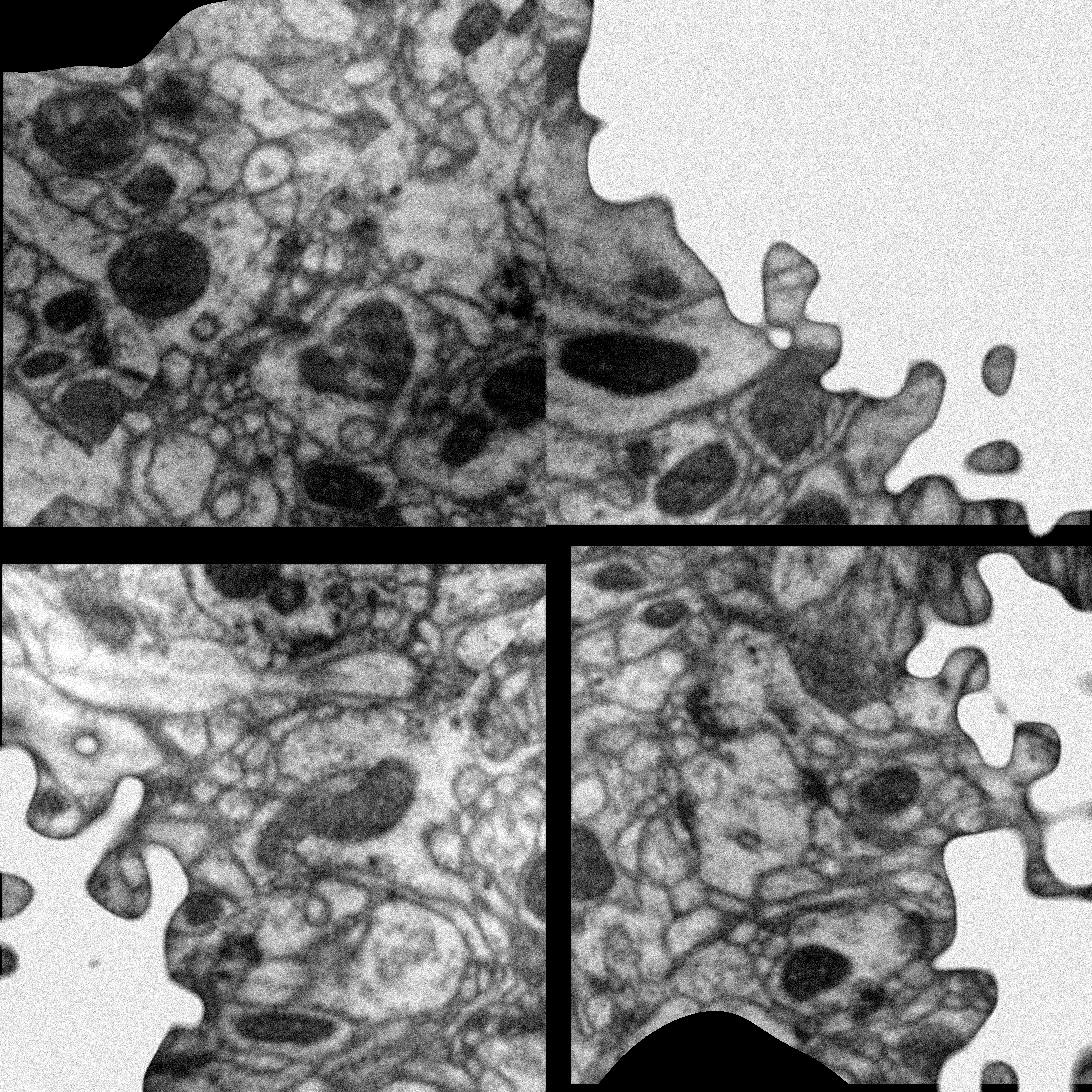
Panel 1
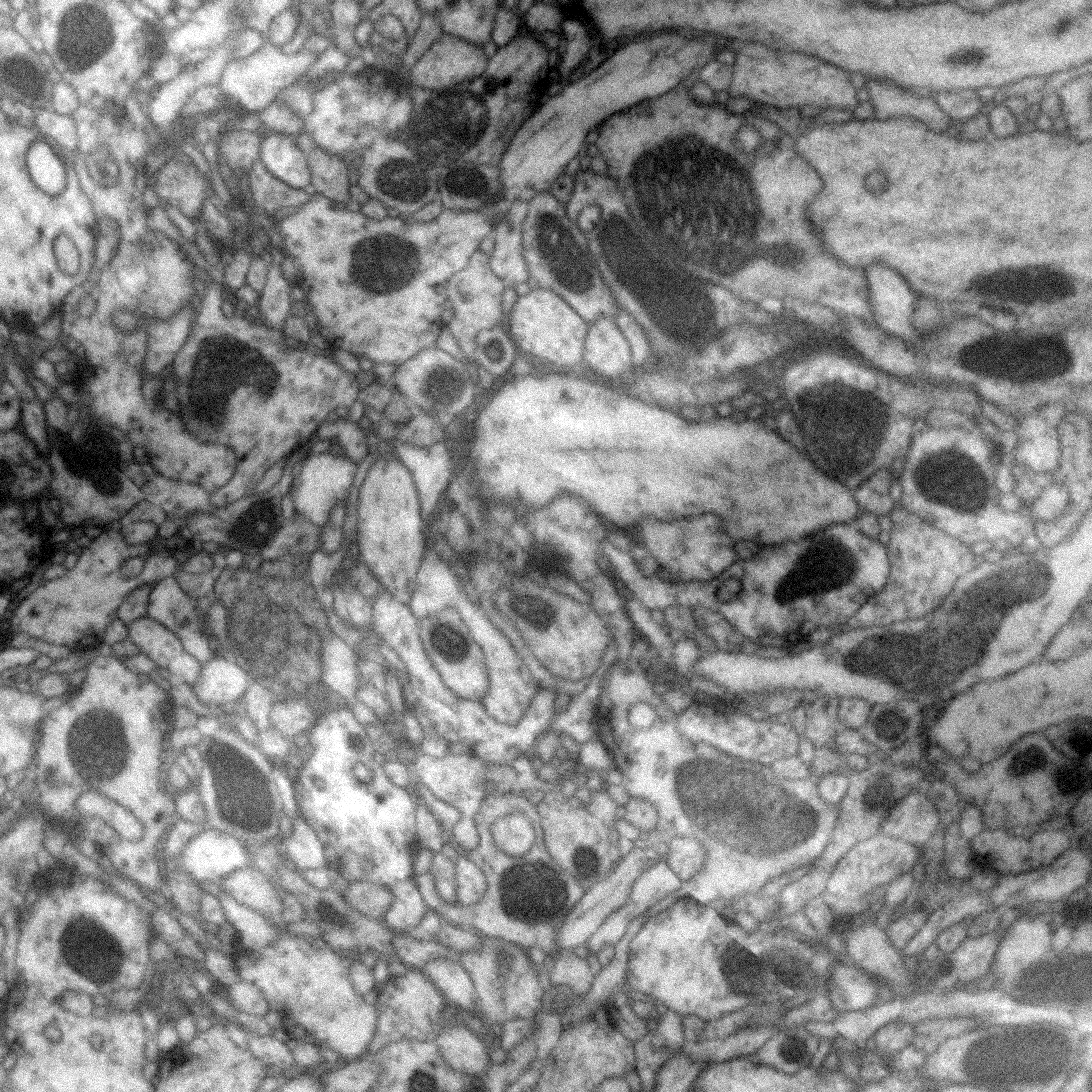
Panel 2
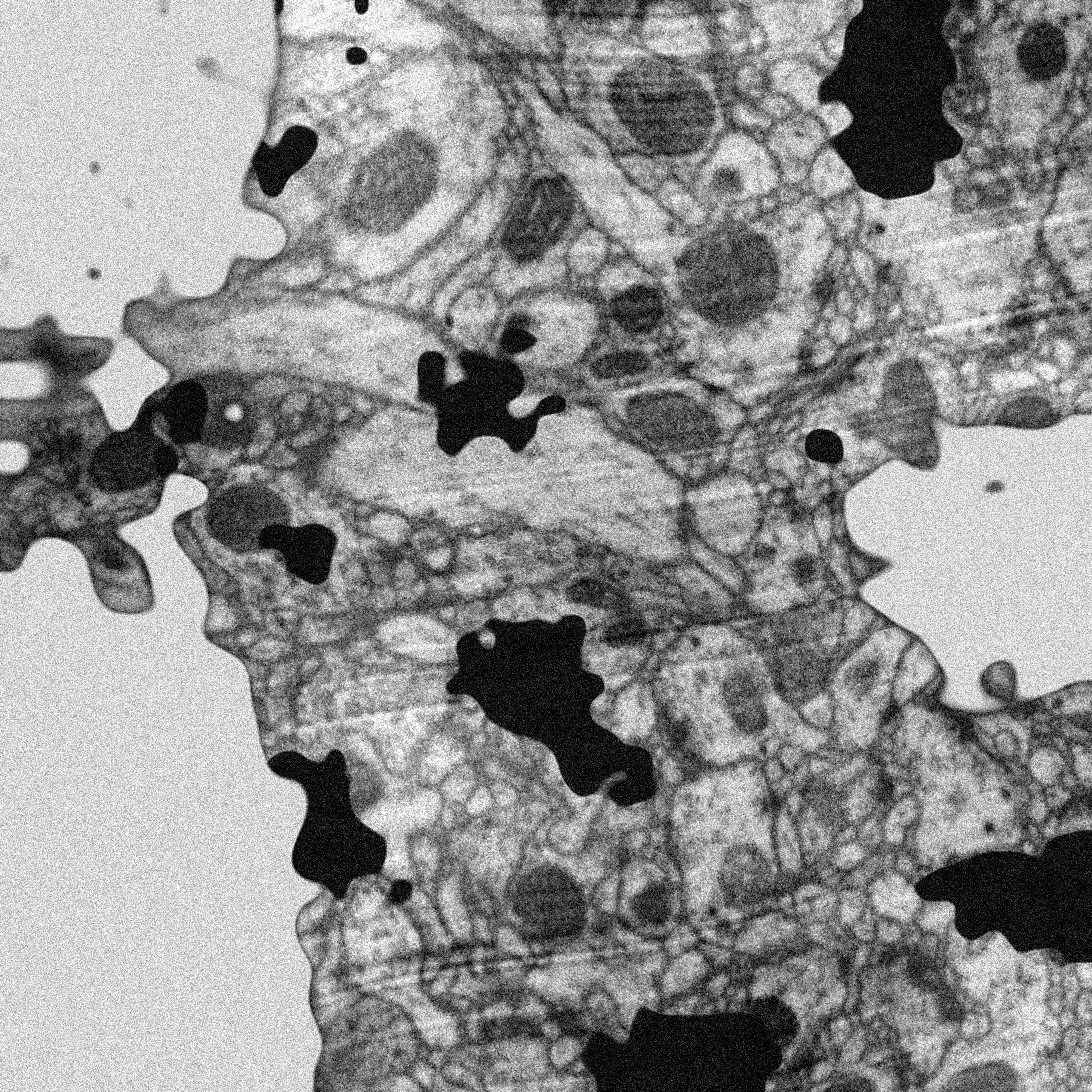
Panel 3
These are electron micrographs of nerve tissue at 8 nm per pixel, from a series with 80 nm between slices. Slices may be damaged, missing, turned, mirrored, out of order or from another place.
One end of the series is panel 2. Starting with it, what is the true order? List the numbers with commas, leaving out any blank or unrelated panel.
2, 1, 3

